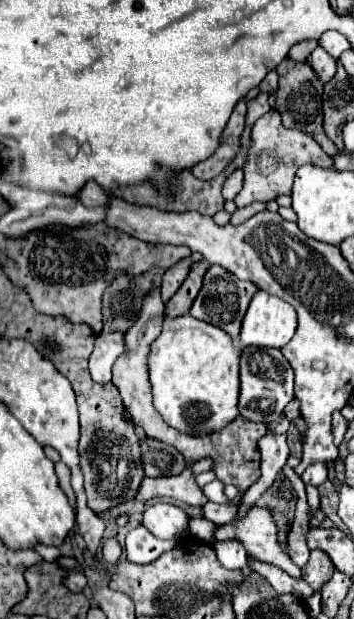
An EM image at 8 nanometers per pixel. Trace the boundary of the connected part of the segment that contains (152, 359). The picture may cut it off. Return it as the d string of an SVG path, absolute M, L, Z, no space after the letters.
M189 314L179 318L165 318L159 338L151 344L147 358L147 372L153 390L153 406L163 416L163 420L189 436L203 436L225 428L237 414L239 398L239 348L233 344L233 338L223 334L223 330L191 318Z

